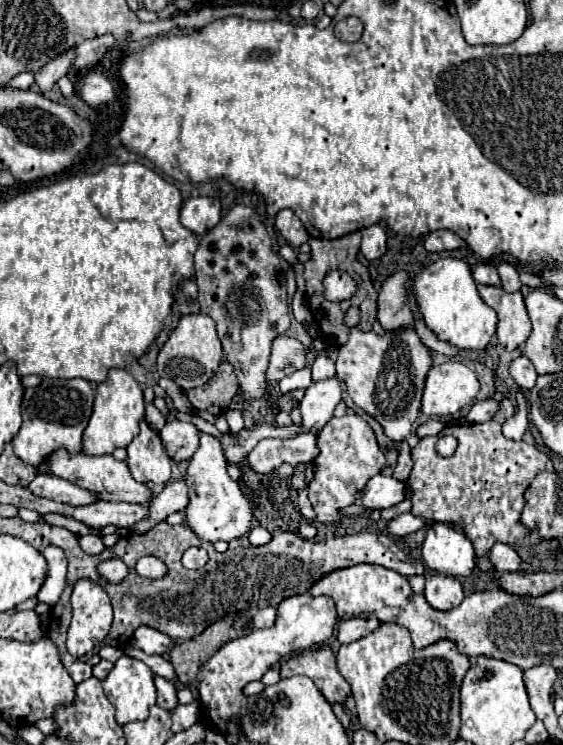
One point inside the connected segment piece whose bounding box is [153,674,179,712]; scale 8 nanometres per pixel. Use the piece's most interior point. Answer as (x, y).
(166, 694)

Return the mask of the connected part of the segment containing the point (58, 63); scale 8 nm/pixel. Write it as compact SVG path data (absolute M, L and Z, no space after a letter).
M69 50L69 52L65 52L63 56L55 58L53 62L45 64L39 72L35 72L35 84L39 86L39 90L41 90L43 94L49 92L49 90L55 86L55 82L57 82L61 76L67 74L73 56L75 56L75 52Z

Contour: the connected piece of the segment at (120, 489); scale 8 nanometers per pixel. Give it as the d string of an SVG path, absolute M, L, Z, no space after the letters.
M57 450L49 456L49 460L39 468L41 472L49 472L55 474L63 480L69 480L71 484L77 484L83 490L93 492L99 500L105 502L129 502L129 504L149 504L153 500L153 490L143 484L137 482L129 468L127 462L119 462L113 456L85 456L85 454L69 454L67 450Z

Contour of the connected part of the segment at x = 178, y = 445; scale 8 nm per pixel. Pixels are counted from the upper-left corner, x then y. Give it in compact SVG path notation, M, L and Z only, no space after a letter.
M167 420L159 436L161 436L163 448L175 462L189 460L199 448L199 430L189 422Z

